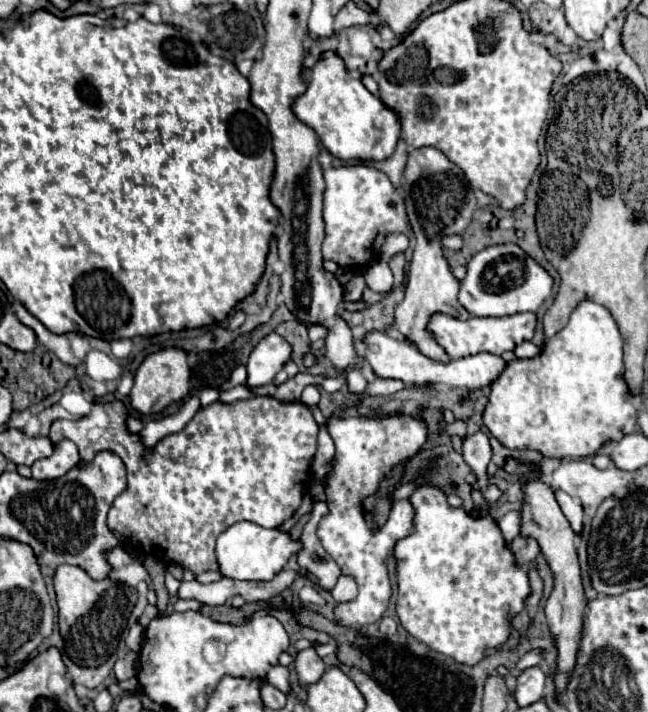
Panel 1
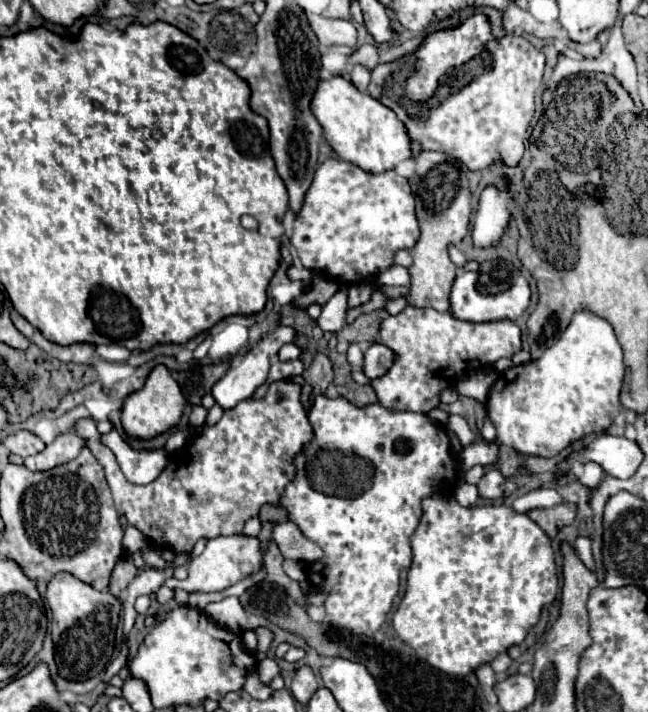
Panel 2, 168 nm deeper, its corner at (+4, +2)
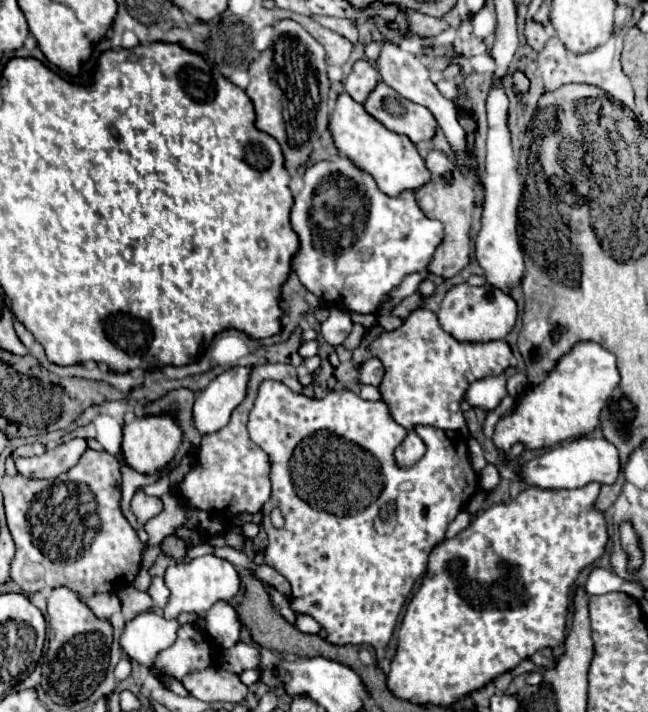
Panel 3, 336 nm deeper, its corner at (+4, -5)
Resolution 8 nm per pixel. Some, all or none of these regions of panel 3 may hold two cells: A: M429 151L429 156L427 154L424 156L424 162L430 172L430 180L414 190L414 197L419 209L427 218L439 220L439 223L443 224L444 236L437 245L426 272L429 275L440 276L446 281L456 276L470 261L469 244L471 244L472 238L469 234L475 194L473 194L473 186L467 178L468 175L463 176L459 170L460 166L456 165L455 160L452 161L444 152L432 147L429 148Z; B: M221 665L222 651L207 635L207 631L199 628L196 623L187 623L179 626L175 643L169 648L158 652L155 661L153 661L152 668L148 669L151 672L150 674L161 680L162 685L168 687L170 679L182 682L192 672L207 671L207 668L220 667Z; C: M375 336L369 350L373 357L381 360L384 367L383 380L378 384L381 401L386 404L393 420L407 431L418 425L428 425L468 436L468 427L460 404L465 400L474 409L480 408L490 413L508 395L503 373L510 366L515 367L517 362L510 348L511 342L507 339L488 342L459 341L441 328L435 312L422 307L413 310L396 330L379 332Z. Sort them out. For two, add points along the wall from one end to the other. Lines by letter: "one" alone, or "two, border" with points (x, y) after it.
A: one
B: one
C: two, border (502, 374), (488, 375), (473, 381), (466, 388), (463, 396), (464, 399)

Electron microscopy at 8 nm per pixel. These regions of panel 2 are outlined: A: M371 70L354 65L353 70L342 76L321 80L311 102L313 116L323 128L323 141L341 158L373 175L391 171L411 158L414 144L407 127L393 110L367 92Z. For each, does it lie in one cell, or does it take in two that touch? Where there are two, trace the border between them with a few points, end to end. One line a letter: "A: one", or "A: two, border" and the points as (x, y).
A: two, border (347, 75), (348, 80), (354, 86), (366, 92)

